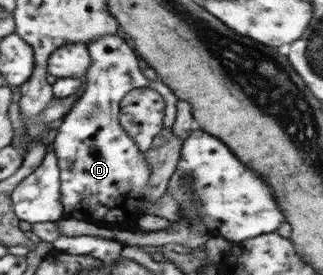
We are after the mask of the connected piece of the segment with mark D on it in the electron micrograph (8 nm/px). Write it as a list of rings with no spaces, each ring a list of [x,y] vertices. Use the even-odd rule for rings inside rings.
[[[106,34],[91,41],[88,48],[91,64],[83,78],[85,87],[79,95],[70,111],[56,124],[58,134],[53,140],[53,152],[56,154],[58,167],[60,170],[60,201],[64,208],[63,218],[73,220],[85,220],[93,224],[110,229],[123,229],[128,231],[145,231],[138,228],[136,221],[145,213],[138,209],[144,198],[143,188],[148,185],[150,179],[150,168],[144,152],[139,150],[135,141],[123,130],[119,118],[120,100],[130,91],[137,88],[148,87],[156,90],[165,101],[164,117],[162,125],[171,128],[177,116],[175,108],[178,98],[167,85],[159,79],[147,80],[143,71],[139,68],[137,54],[133,51],[133,46],[127,44],[127,38],[121,34]]]

